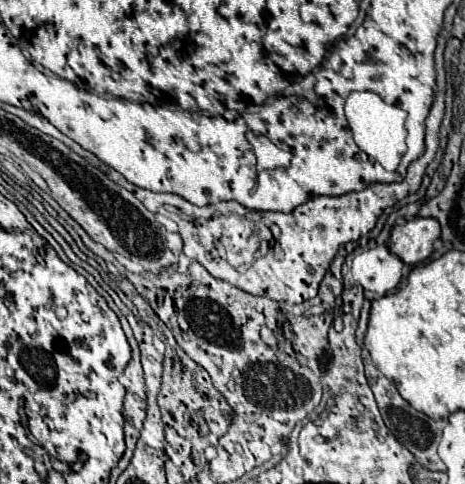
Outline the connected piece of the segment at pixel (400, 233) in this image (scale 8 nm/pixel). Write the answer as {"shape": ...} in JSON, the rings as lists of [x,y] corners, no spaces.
{"shape":[[[415,217],[405,225],[397,225],[389,237],[389,251],[403,263],[415,265],[433,253],[433,243],[439,239],[441,227],[433,217]]]}

